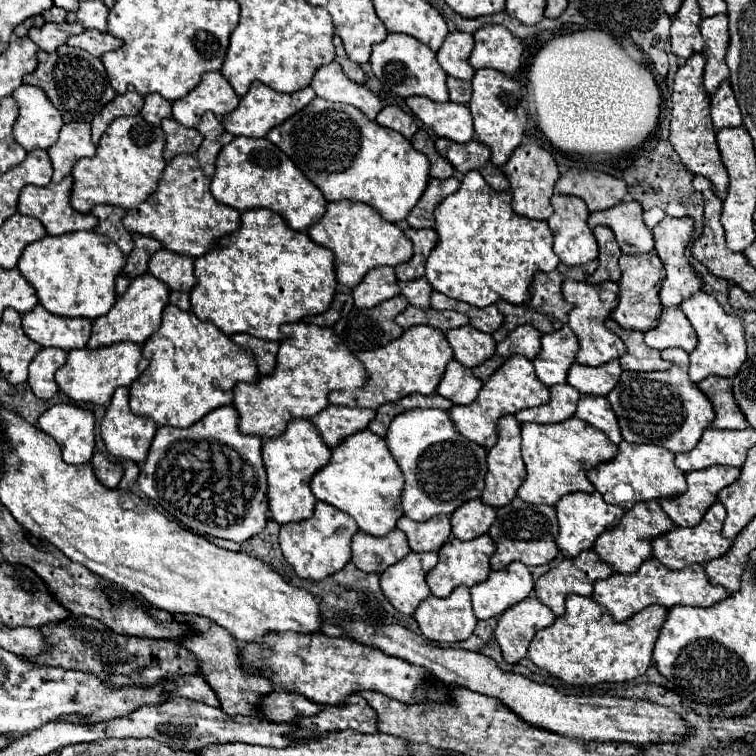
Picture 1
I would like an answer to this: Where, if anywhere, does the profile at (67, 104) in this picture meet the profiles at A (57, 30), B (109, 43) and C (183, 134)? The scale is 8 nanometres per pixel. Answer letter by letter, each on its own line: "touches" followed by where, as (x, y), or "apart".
A: touches (53, 50)
B: touches (84, 50)
C: apart

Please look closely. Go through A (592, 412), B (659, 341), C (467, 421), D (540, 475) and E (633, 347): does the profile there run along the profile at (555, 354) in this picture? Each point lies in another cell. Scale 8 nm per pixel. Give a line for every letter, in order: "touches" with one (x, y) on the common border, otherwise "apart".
A: apart
B: apart
C: touches (537, 376)
D: apart
E: apart

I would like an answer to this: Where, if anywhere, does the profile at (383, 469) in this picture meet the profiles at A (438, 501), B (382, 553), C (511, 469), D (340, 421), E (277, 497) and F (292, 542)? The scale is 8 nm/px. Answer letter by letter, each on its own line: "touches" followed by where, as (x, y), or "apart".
A: touches (400, 470)
B: touches (376, 536)
C: apart
D: touches (350, 436)
E: touches (317, 472)
F: touches (341, 510)

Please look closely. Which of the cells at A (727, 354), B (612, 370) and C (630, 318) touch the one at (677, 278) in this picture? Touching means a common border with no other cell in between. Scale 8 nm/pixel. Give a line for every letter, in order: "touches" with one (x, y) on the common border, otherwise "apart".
A: touches (689, 296)
B: apart
C: touches (663, 278)

